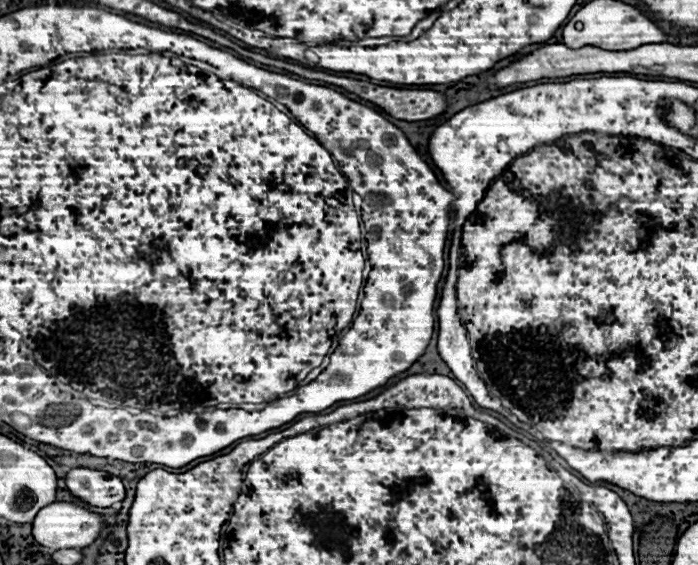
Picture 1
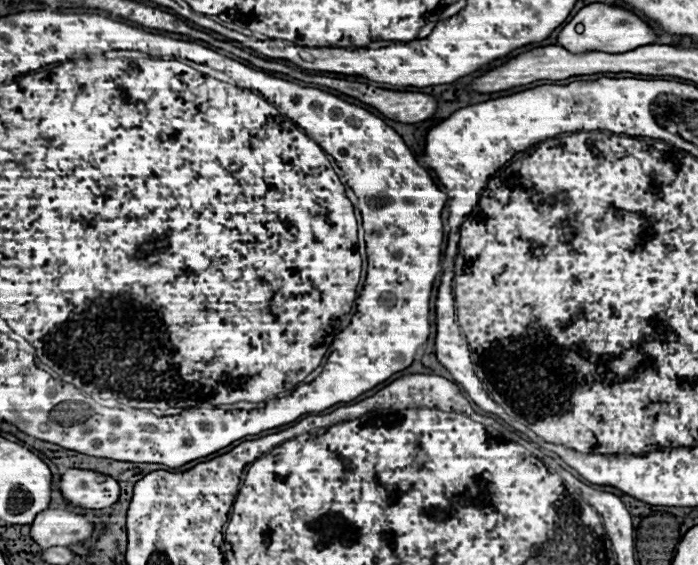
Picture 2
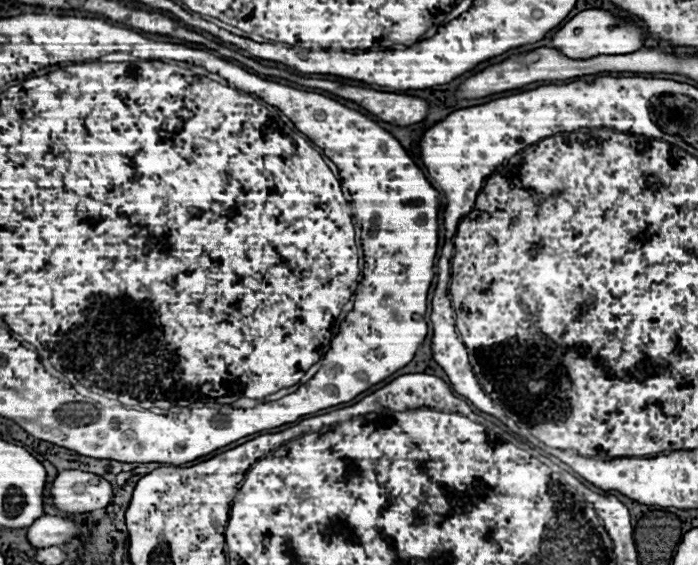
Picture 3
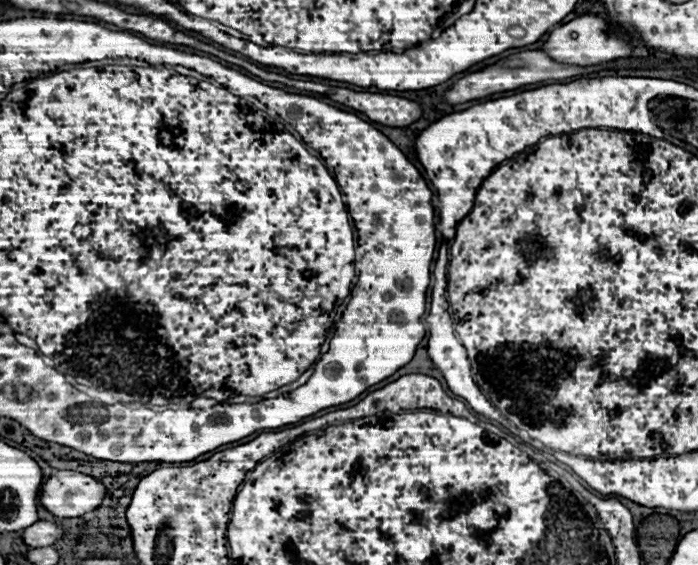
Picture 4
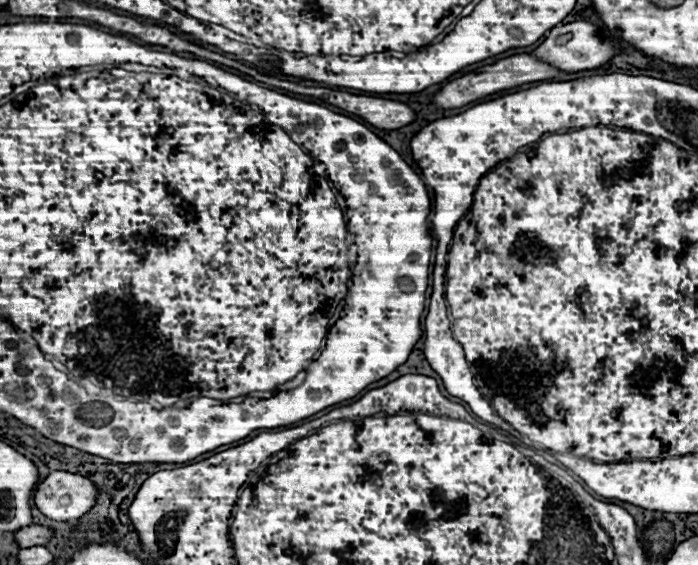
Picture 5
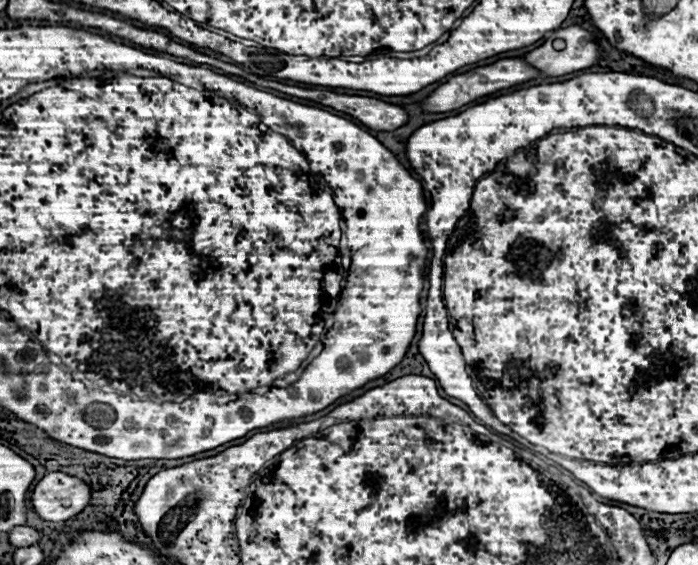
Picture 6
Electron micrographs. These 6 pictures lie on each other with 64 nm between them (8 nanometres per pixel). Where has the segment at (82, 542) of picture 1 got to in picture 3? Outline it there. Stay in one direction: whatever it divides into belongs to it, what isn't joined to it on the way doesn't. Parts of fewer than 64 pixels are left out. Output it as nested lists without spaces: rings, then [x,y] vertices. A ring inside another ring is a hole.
[[[40,516],[28,528],[28,542],[38,546],[60,546],[78,534],[78,526],[64,516]]]

